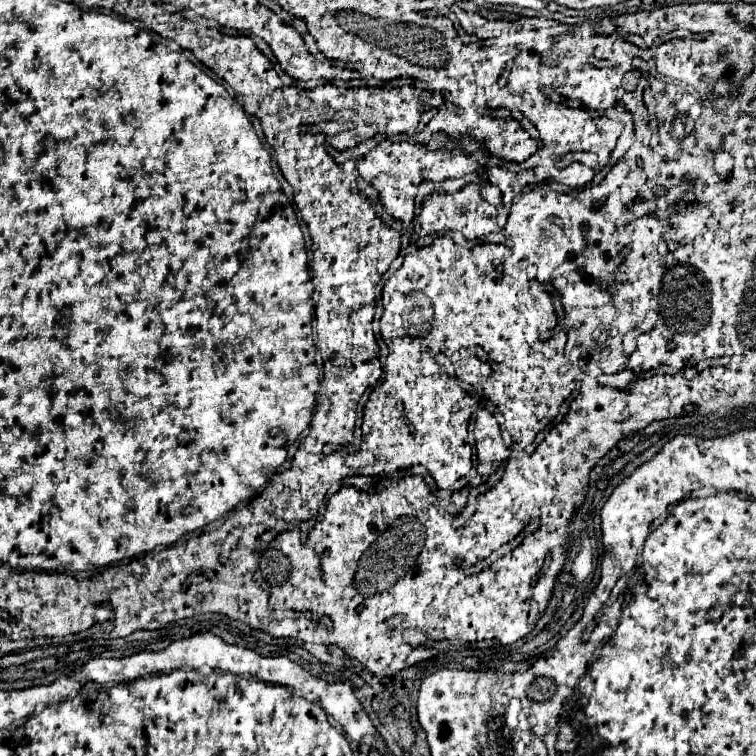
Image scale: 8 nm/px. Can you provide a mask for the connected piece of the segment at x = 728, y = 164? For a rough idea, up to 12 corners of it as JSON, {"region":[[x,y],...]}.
{"region":[[723,150],[715,160],[715,170],[721,176],[729,176],[733,158]]}

